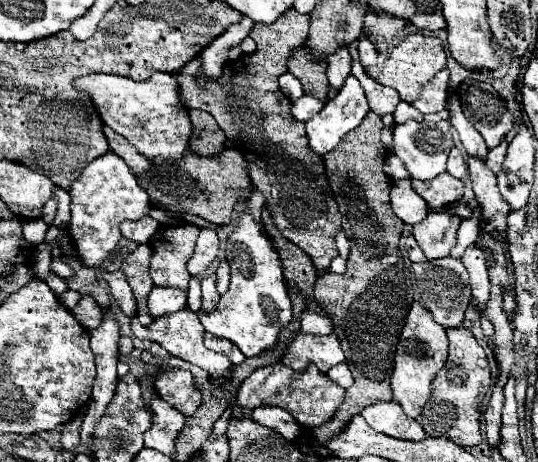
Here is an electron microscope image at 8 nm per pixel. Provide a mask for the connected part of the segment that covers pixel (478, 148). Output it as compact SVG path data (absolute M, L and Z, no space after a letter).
M452 95L448 99L448 111L450 111L450 123L456 127L456 131L460 133L460 141L466 149L466 153L470 157L476 157L480 161L486 161L488 157L488 147L482 139L482 135L474 129L474 125L466 119L466 115L460 109L460 101L456 95Z

